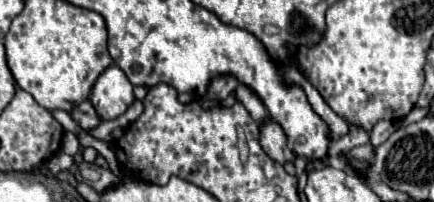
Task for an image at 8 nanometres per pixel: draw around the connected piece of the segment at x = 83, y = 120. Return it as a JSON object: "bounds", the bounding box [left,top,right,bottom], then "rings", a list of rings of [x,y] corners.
{"bounds":[70,100,102,130],"rings":[[[88,100],[80,102],[78,106],[74,106],[74,108],[70,110],[70,116],[72,116],[72,120],[74,120],[82,130],[94,128],[94,126],[98,126],[98,124],[102,122],[102,120],[98,118],[94,106],[92,106]]]}

